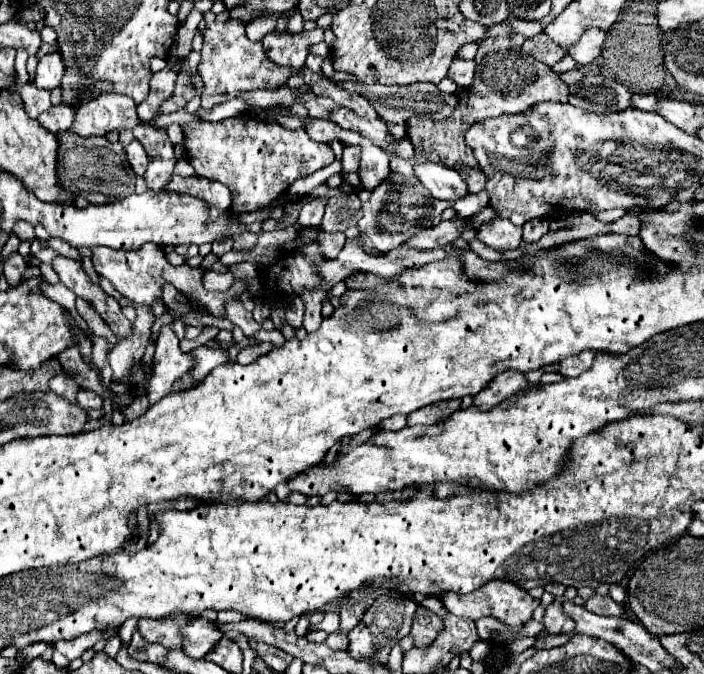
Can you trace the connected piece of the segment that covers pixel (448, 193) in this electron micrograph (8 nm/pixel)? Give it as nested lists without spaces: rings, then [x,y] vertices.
[[[414,164],[414,174],[436,200],[454,202],[468,194],[466,182],[452,168],[440,164]]]

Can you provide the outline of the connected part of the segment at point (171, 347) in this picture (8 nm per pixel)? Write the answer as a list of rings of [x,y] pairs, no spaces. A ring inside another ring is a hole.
[[[162,326],[156,338],[156,354],[154,354],[154,376],[148,388],[148,400],[154,404],[162,396],[170,394],[174,380],[178,380],[184,372],[194,366],[194,358],[184,354],[178,346],[178,338],[170,326]]]

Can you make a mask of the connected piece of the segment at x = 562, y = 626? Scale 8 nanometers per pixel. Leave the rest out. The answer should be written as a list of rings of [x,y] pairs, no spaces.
[[[556,596],[554,602],[546,606],[546,616],[544,616],[546,634],[562,634],[562,632],[574,630],[574,620],[562,610],[562,604],[564,604],[564,598]]]

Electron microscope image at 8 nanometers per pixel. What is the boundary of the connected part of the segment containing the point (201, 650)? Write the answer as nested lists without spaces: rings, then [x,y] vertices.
[[[194,618],[188,624],[180,626],[180,636],[184,652],[190,658],[204,658],[210,648],[222,638],[222,632],[206,618]]]

